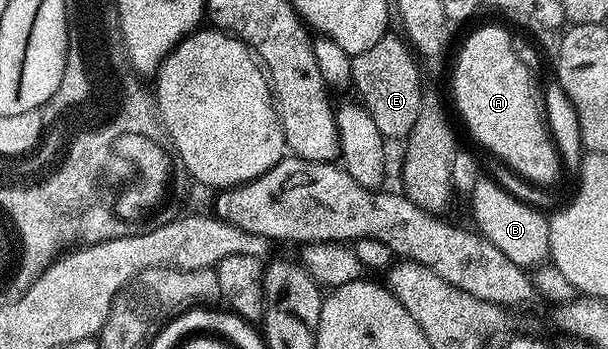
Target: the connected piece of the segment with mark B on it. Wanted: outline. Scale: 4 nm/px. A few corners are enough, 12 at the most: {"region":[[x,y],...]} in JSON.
{"region":[[474,184],[477,231],[527,270],[550,260],[545,211]]}

